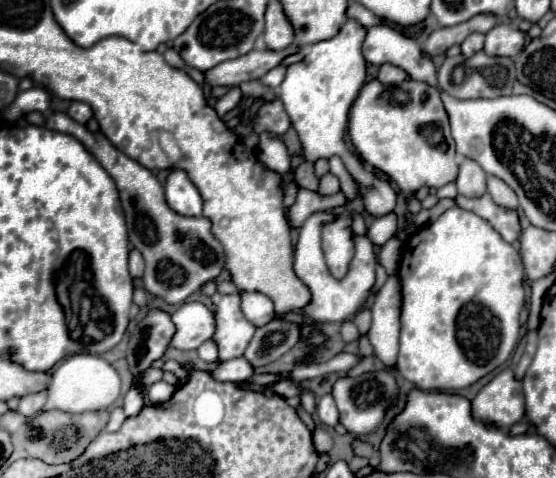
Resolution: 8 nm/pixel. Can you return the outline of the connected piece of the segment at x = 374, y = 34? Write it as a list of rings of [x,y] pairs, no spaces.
[[[392,25],[370,27],[362,43],[362,55],[372,65],[392,63],[402,67],[412,79],[424,81],[430,87],[438,87],[434,63],[422,53],[420,41],[404,37]]]

